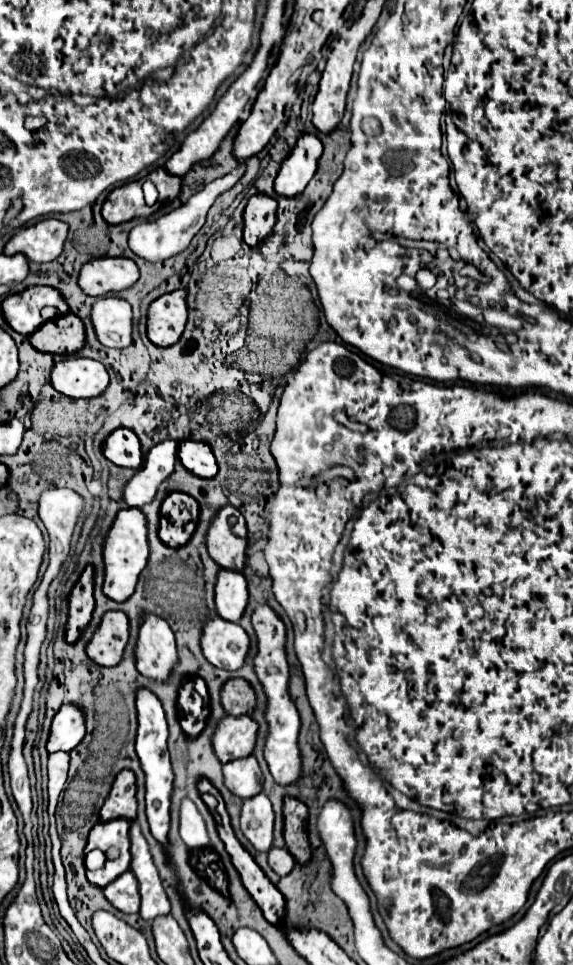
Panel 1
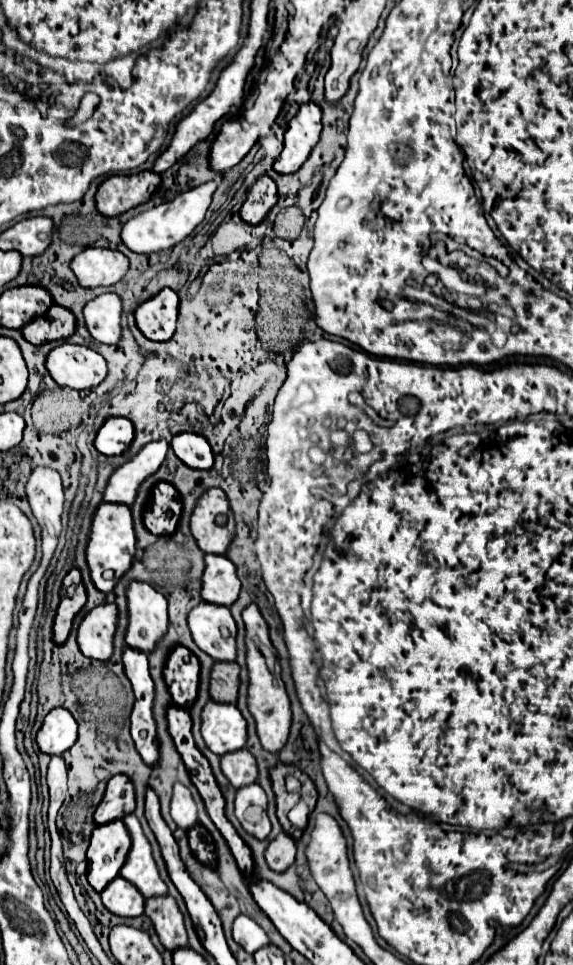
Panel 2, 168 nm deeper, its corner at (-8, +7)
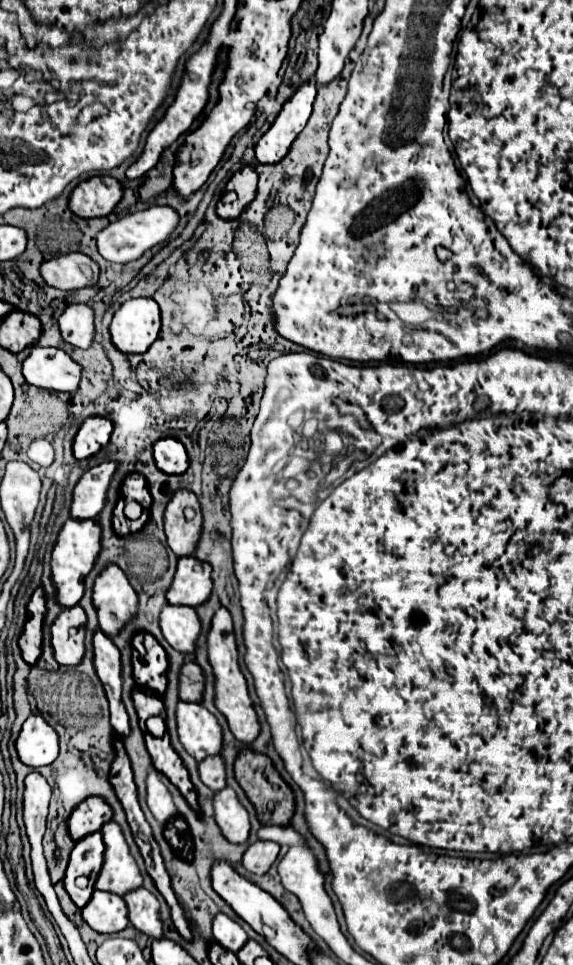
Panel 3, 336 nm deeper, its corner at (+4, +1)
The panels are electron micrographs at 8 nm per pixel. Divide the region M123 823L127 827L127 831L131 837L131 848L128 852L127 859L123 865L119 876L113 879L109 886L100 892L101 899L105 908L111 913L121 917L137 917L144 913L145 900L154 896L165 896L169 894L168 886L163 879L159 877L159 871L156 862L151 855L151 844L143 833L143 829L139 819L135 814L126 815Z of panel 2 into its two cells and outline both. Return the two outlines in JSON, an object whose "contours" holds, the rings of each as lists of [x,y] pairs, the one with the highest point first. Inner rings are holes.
{"contours":[[[[129,814],[123,818],[123,823],[132,844],[119,876],[129,880],[146,900],[154,896],[168,895],[168,886],[159,877],[156,862],[151,855],[151,844],[143,833],[139,819],[135,814]]],[[[117,876],[100,894],[105,908],[117,916],[132,918],[144,913],[146,899],[126,878]]]]}

